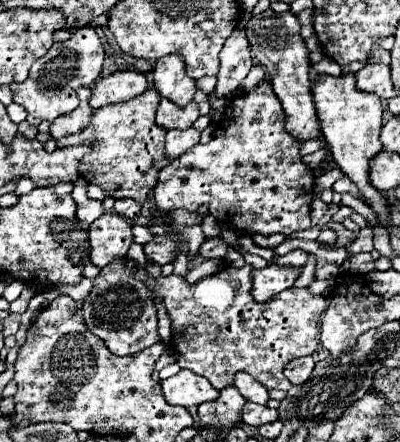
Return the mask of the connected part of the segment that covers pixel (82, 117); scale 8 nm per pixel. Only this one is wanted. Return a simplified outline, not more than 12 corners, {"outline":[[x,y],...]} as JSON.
{"outline":[[76,91],[80,105],[50,125],[54,139],[80,133],[90,123],[92,91]]}

